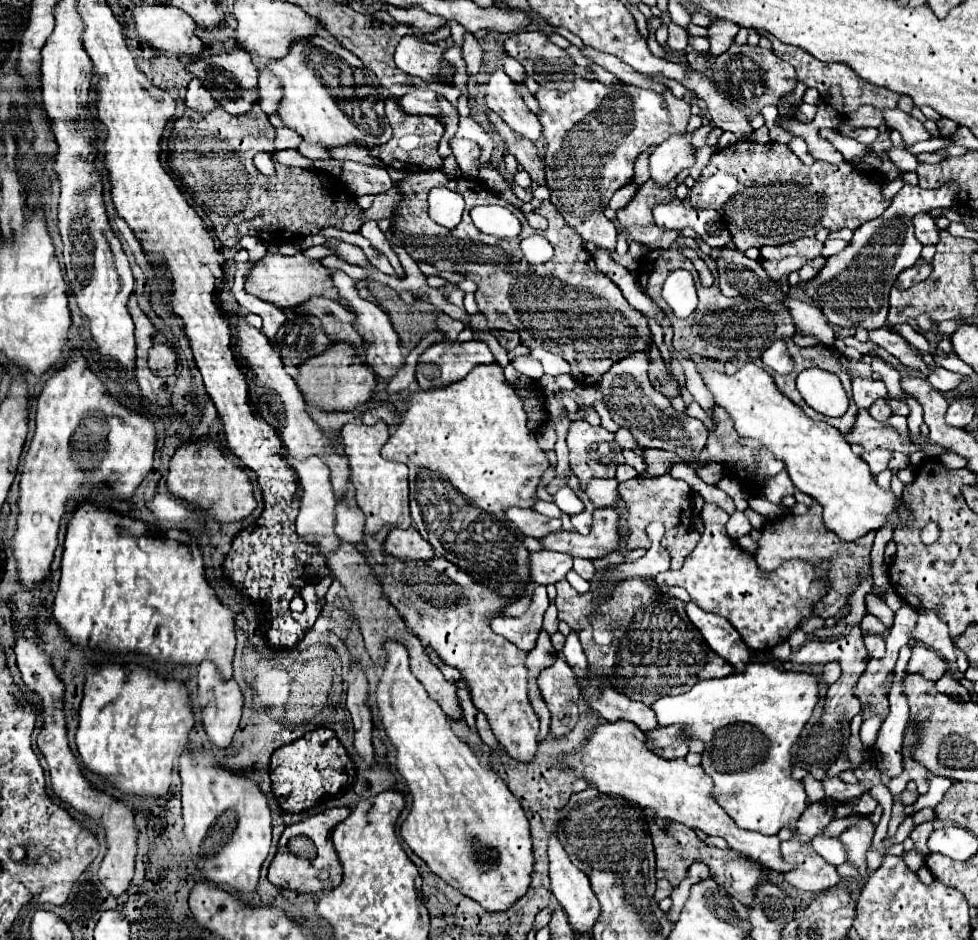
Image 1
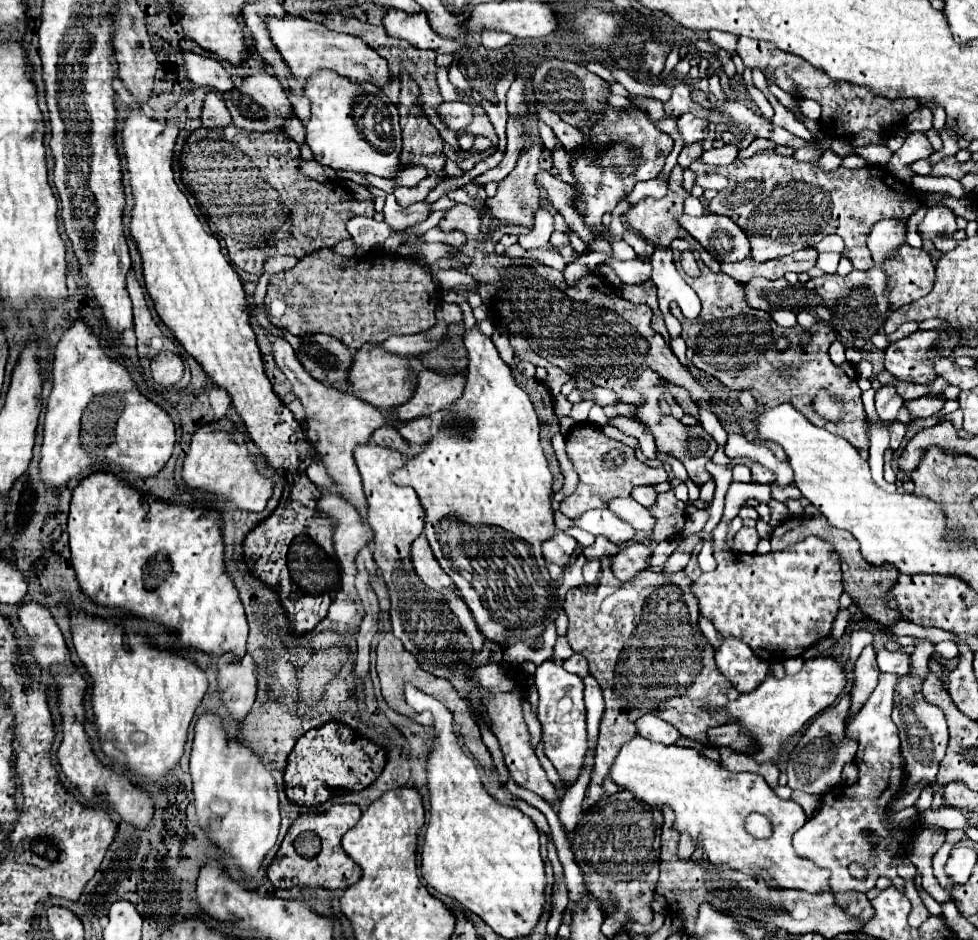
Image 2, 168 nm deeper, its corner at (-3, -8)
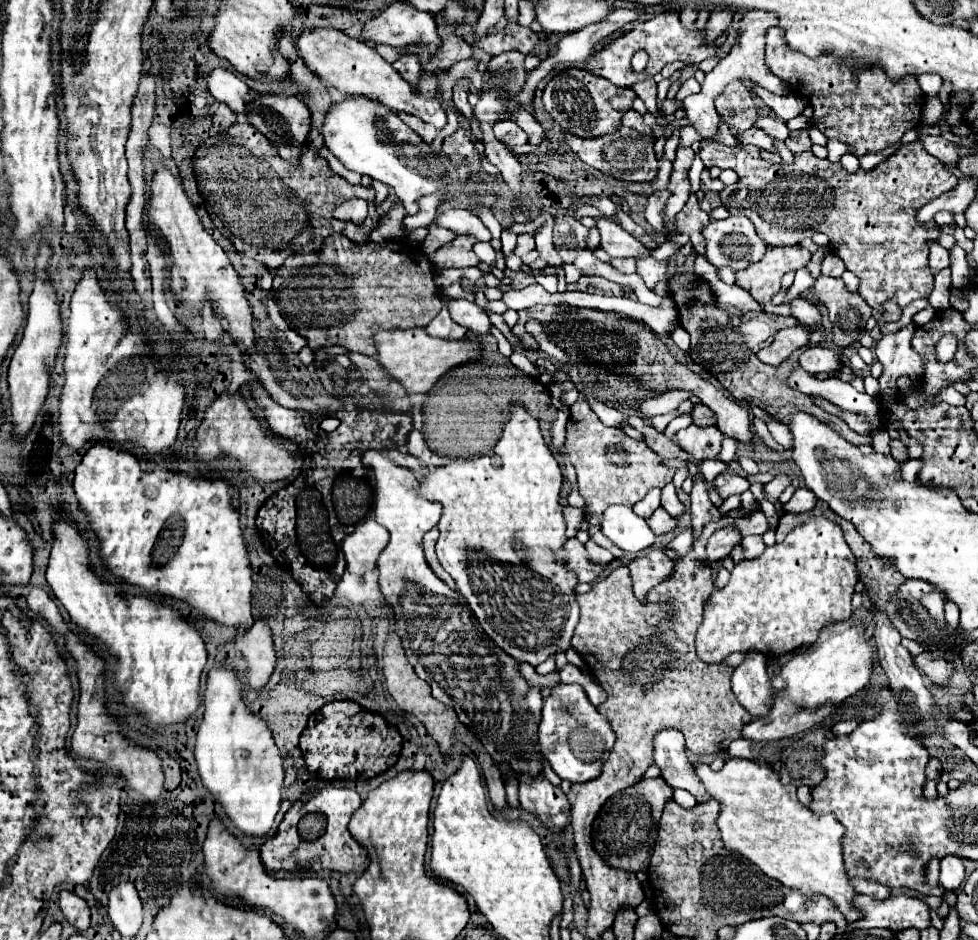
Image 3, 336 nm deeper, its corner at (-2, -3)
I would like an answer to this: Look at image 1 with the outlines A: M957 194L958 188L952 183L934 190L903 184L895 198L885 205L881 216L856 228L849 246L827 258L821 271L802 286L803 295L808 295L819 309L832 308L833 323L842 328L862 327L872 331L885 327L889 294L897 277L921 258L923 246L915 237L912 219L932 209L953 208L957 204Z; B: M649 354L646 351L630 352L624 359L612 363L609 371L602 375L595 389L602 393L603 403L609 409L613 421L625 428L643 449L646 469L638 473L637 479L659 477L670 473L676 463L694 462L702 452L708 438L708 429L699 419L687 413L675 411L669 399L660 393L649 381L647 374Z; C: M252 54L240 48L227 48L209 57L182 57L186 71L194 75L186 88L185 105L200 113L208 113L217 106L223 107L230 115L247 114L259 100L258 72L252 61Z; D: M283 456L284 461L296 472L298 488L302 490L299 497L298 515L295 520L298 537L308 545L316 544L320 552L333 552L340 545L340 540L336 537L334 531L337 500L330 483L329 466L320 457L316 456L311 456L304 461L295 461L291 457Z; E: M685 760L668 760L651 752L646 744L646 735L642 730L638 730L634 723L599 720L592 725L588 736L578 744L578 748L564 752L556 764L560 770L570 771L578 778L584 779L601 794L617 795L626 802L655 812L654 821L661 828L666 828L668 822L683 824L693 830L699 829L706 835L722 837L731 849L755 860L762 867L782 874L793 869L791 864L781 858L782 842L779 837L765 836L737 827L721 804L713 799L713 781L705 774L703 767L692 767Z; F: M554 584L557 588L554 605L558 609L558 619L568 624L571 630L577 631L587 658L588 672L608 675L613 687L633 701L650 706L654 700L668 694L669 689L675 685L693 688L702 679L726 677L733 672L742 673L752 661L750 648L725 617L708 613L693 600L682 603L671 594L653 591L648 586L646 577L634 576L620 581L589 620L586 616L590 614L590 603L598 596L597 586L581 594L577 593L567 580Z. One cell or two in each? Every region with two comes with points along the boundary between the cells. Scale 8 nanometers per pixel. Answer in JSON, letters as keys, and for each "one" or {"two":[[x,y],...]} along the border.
{"A":"one","B":{"two":[[644,448],[658,447],[670,450],[675,452],[684,461]]},"C":{"two":[[194,78],[200,82],[218,105]]},"D":"one","E":"one","F":{"two":[[682,603],[685,617],[700,633],[701,637],[735,671]]}}

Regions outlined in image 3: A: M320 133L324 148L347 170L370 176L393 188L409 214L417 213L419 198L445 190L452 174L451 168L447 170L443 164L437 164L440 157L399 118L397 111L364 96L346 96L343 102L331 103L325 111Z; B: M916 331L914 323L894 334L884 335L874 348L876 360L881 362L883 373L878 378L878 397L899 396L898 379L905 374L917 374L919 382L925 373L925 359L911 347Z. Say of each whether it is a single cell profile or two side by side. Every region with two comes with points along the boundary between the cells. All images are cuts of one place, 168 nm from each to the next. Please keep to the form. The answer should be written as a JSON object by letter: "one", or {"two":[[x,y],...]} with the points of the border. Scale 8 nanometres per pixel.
{"A":"one","B":"one"}

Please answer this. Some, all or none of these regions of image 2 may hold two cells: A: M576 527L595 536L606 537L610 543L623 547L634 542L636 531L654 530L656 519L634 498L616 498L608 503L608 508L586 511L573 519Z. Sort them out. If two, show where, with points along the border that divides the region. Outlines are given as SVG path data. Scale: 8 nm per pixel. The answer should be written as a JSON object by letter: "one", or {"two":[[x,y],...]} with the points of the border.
{"A":{"two":[[607,508],[623,520],[629,522],[636,530]]}}

